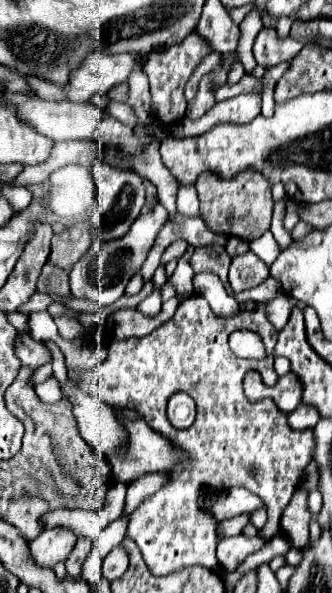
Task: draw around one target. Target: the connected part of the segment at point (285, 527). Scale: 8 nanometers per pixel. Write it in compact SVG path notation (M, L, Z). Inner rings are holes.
M297 488L281 516L281 532L293 548L303 548L309 544L309 520L311 514L307 510L307 492Z

